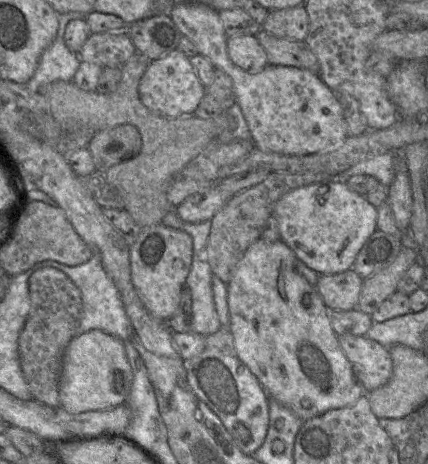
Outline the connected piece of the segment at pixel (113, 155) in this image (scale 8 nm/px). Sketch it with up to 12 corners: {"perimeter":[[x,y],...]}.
{"perimeter":[[137,127],[96,132],[87,146],[95,171],[136,157]]}

